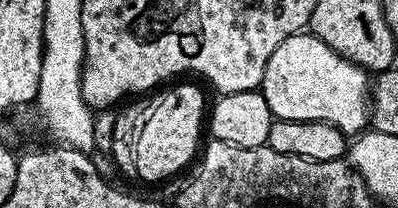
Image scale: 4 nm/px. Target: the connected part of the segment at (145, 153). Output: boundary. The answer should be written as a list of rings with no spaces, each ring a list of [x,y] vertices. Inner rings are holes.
[[[174,85],[145,109],[145,116],[133,137],[133,169],[143,181],[163,183],[174,178],[191,160],[196,160],[200,148],[199,132],[205,129],[203,93],[195,85]]]

